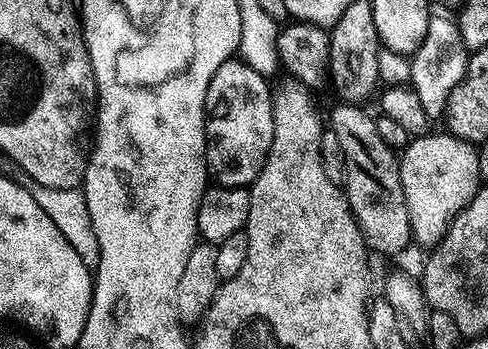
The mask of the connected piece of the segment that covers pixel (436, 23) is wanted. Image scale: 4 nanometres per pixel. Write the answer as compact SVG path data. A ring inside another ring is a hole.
M430 16L427 35L423 35L423 43L412 54L410 67L411 87L415 95L419 95L419 103L430 119L437 119L444 114L445 104L451 91L465 77L465 68L469 62L470 50L466 48L460 27L451 16Z

